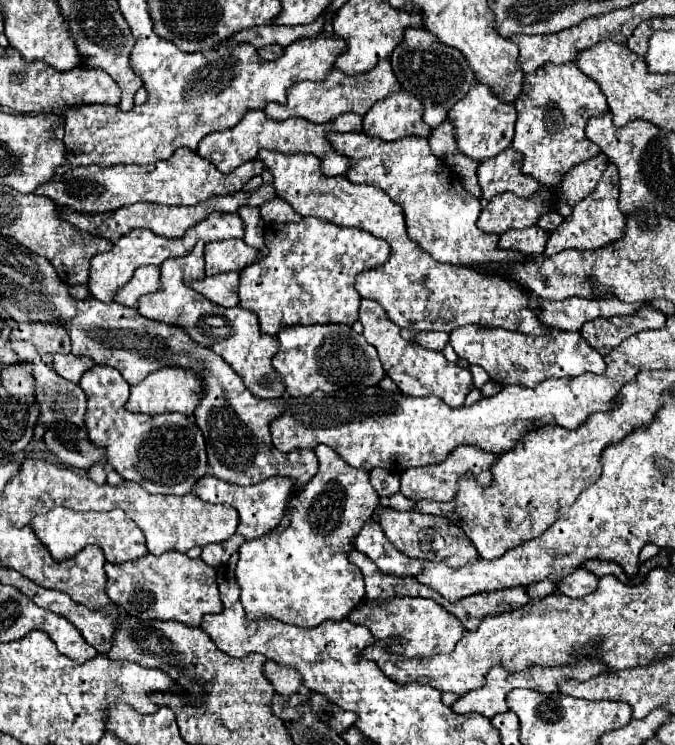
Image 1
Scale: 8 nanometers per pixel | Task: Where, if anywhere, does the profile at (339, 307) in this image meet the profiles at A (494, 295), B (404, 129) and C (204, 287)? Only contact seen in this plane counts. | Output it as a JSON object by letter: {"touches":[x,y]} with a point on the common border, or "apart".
{"A":{"touches":[364,231]},"B":"apart","C":{"touches":[238,289]}}

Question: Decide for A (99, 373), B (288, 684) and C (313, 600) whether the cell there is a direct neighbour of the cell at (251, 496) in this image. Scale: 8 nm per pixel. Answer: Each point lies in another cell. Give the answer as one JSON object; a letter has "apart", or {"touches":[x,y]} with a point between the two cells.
{"A":{"touches":[199,481]},"B":"apart","C":{"touches":[257,537]}}

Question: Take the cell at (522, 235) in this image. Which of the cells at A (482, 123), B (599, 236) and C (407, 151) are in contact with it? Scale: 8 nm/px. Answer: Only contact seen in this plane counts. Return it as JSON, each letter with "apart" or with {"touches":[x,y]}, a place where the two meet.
{"A":"apart","B":{"touches":[545,243]},"C":{"touches":[511,249]}}

